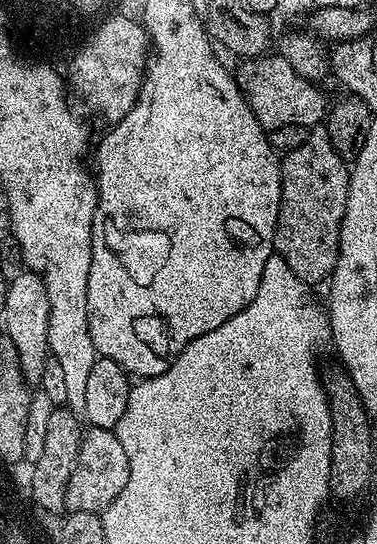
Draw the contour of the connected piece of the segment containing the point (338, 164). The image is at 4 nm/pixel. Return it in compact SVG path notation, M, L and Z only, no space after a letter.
M325 126L307 130L306 140L296 149L285 152L282 165L282 200L278 228L274 234L277 255L307 285L325 284L338 260L340 228L344 209L348 205L350 167L336 153Z

